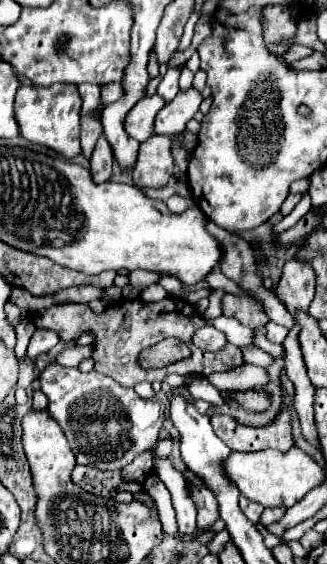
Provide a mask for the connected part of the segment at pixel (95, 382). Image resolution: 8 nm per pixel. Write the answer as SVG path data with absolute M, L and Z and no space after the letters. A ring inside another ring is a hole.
M50 363L38 379L42 393L50 401L48 413L62 427L80 465L102 471L124 469L138 453L156 445L164 421L164 405L160 401L142 399L134 389L120 387L98 371L82 373L76 367L70 369L58 363Z

